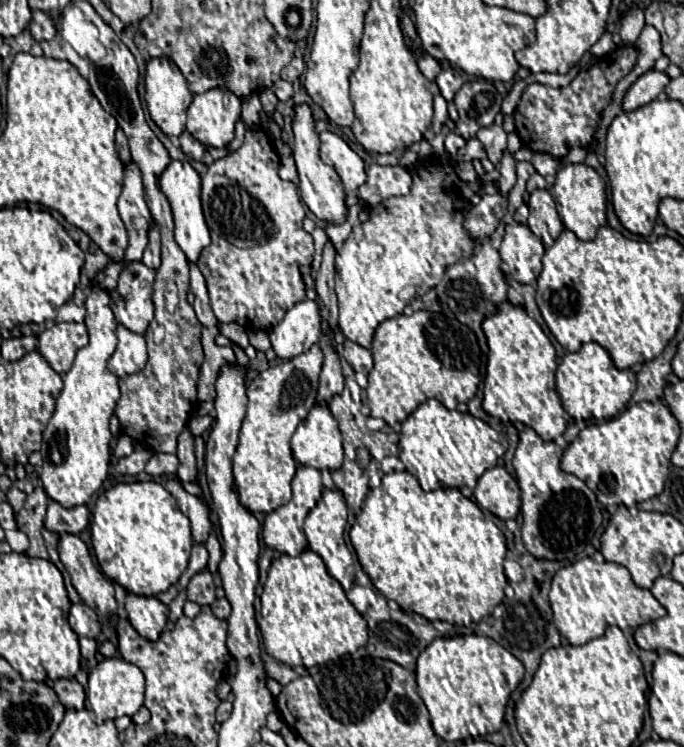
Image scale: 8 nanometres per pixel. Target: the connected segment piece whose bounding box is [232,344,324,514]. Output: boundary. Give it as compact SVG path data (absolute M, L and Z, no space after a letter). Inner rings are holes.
M314 344L308 352L260 372L250 382L248 410L232 456L232 476L240 504L254 514L268 514L292 498L290 482L296 474L296 460L290 450L290 438L300 420L304 420L316 404L322 360L322 350Z

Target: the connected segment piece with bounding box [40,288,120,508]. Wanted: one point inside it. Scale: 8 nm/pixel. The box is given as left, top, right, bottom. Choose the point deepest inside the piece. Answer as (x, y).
(76, 450)

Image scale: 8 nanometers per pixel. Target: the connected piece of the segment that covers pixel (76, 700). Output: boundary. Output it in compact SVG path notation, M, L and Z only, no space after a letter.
M60 678L54 682L54 692L58 694L60 702L70 710L82 710L84 708L84 688L74 678Z

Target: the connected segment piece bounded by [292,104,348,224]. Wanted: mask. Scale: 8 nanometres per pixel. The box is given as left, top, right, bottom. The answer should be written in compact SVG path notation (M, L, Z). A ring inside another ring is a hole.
M298 104L294 108L294 120L292 120L292 130L294 130L294 160L296 160L296 168L300 174L300 196L302 202L324 222L330 224L342 224L346 220L348 208L344 204L346 192L344 186L336 174L336 170L328 164L324 164L320 160L318 148L320 148L320 140L318 134L314 130L314 116L312 116L312 108L308 104Z

